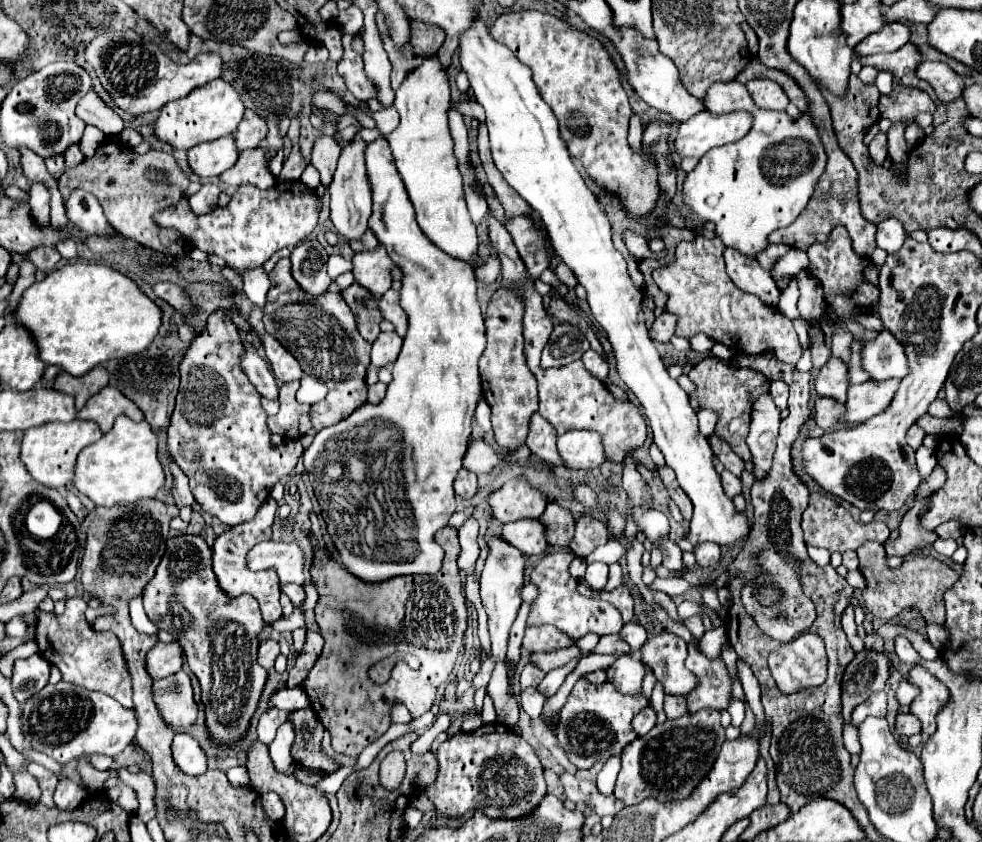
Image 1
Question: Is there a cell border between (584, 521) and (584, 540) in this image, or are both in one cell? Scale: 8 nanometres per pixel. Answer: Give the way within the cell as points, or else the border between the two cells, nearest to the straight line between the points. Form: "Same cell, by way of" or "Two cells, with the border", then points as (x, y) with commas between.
Same cell, by way of (582, 538)

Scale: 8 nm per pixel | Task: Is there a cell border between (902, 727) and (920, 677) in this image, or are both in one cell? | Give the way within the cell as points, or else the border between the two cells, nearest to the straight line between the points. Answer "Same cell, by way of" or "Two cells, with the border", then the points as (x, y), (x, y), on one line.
Two cells, with the border (910, 712), (913, 715), (915, 715), (915, 717), (917, 717), (919, 721), (921, 721), (922, 731)

